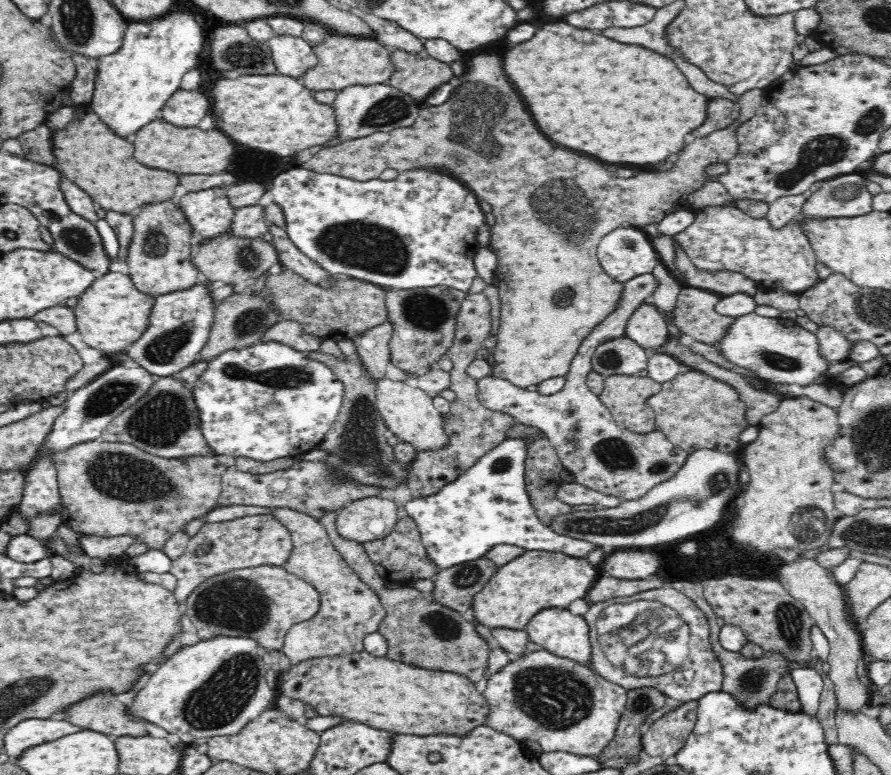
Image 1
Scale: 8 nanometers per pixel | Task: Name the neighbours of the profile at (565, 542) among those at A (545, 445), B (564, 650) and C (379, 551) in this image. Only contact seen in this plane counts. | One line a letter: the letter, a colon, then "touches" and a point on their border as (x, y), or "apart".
A: touches (524, 478)
B: apart
C: touches (423, 544)

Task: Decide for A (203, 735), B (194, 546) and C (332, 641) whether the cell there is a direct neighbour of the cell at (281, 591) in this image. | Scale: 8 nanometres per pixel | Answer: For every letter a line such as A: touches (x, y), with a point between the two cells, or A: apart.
A: touches (236, 636)
B: touches (229, 571)
C: touches (308, 618)

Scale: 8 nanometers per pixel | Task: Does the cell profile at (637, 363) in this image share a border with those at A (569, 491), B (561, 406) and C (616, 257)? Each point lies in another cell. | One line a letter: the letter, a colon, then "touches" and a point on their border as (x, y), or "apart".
A: apart
B: touches (599, 345)
C: apart

